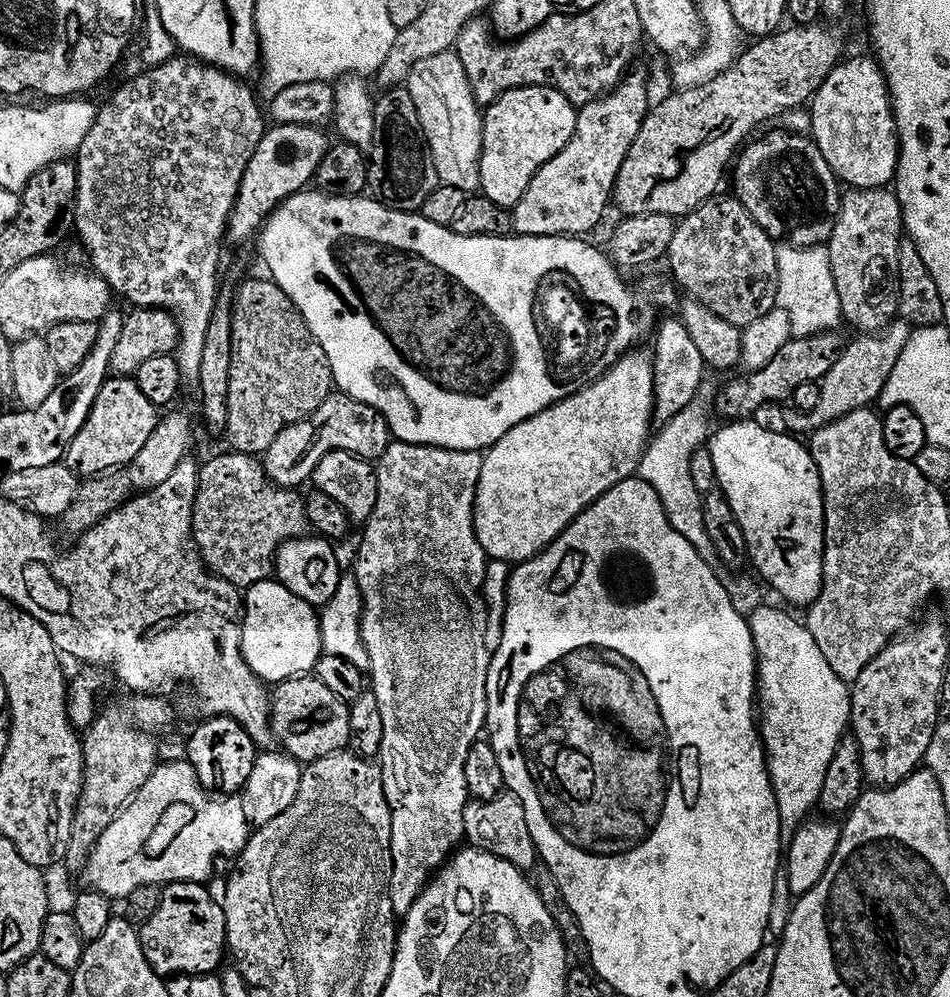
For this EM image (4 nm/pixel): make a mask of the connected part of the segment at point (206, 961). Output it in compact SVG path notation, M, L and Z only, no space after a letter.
M169 881L161 889L160 902L150 920L139 929L143 953L146 954L155 972L165 978L174 978L186 972L189 974L198 966L198 961L204 967L216 965L220 960L220 952L226 944L226 918L223 910L216 904L205 885L188 881Z

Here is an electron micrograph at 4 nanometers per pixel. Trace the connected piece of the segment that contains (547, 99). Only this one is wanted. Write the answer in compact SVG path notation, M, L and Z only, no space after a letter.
M552 87L513 88L489 108L492 109L487 110L482 127L484 142L478 163L478 188L490 203L512 210L542 166L566 149L575 133L578 108Z

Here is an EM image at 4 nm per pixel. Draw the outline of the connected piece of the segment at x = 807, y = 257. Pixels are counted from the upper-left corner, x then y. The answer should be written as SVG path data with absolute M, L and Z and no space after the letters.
M781 251L776 254L779 268L777 309L788 315L789 331L796 338L835 331L843 323L841 295L834 282L832 255L827 251Z

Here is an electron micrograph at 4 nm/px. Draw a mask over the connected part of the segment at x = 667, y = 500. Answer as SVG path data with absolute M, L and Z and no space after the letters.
M705 378L692 404L674 413L666 420L665 428L655 433L647 454L637 468L637 477L658 491L670 524L681 530L704 528L705 497L717 487L710 447L714 428L708 425L708 419L714 416L717 393L718 385L711 378Z

